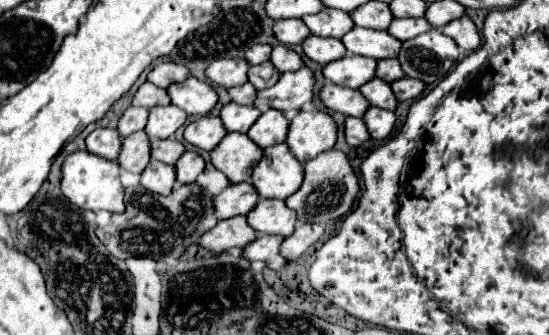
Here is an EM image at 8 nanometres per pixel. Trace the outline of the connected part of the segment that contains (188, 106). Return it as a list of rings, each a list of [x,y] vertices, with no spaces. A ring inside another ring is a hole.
[[[194,77],[184,79],[182,83],[172,83],[166,87],[170,103],[186,111],[188,115],[206,115],[214,109],[218,95],[212,85],[198,81]]]

